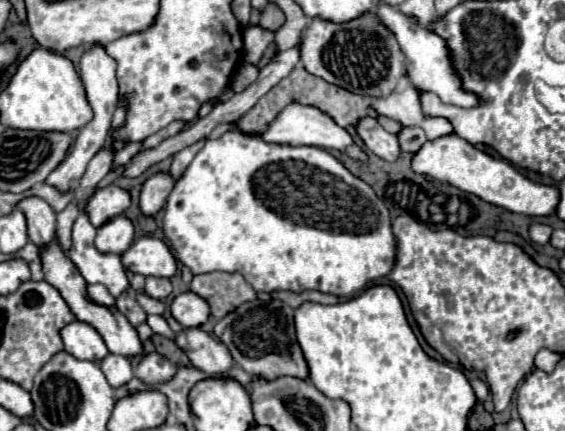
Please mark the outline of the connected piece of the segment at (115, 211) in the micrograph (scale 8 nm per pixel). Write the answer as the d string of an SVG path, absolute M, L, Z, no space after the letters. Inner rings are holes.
M107 186L97 190L89 200L87 200L87 216L89 222L99 228L107 220L123 214L131 204L129 192L119 188L119 186Z

